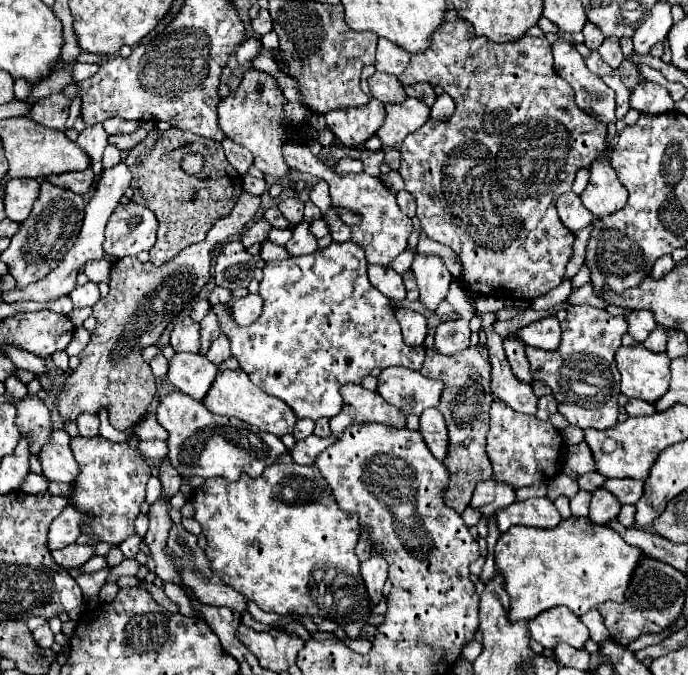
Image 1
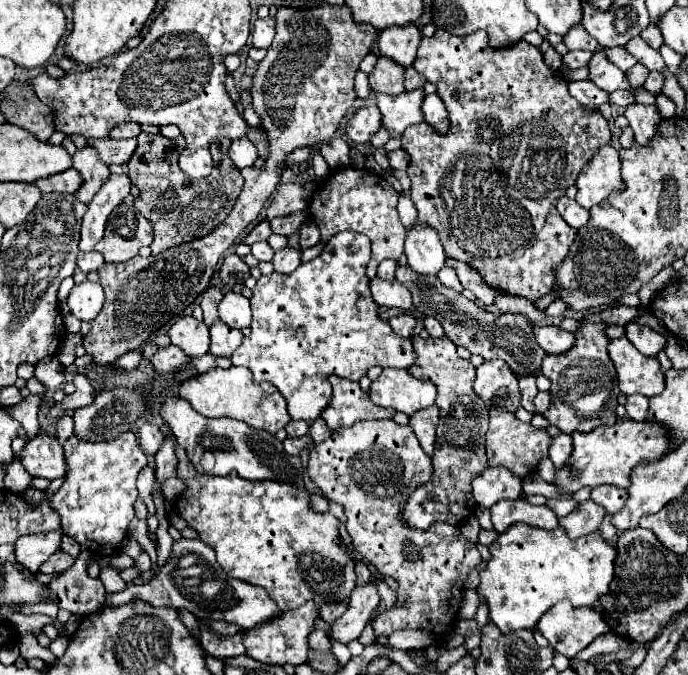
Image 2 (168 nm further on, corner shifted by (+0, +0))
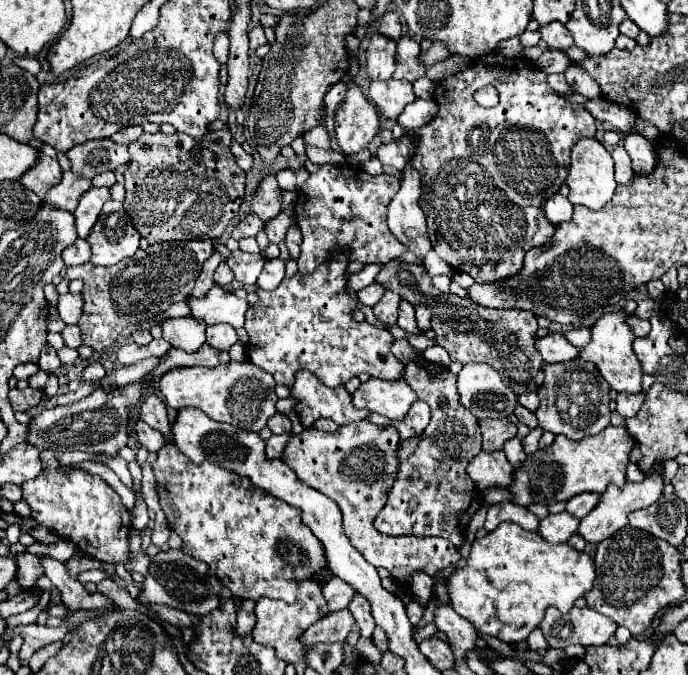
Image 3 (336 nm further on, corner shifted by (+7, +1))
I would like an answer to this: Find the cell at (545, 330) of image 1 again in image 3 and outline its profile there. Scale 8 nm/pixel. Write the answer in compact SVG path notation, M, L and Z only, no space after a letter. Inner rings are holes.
M549 333L537 339L535 347L545 363L561 363L579 355L579 349L575 349L575 345L571 345L563 333Z

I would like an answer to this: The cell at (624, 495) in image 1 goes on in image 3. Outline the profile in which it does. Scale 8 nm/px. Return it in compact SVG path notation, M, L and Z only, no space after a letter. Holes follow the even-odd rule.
M583 493L583 495L575 495L573 499L567 501L567 511L577 515L579 519L583 519L585 515L589 515L589 511L593 511L593 507L597 507L601 495L597 493Z

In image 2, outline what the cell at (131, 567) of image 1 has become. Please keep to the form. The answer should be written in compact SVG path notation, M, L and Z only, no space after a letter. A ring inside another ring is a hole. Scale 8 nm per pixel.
M82 550L72 568L58 574L50 584L52 602L76 616L86 616L98 612L106 598L100 578L90 578L86 572L86 560L91 557L88 550Z

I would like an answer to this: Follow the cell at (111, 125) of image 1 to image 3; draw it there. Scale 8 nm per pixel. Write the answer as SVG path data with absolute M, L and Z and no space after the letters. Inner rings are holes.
M141 125L123 127L121 131L117 131L117 133L111 137L111 141L113 141L113 143L121 143L121 145L129 145L129 143L131 143L131 141L135 141L135 139L137 139L141 133L143 133Z

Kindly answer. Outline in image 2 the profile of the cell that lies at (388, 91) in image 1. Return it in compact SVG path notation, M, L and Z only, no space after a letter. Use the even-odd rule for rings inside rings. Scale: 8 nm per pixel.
M380 56L378 64L370 72L370 86L378 94L396 96L404 92L404 68L400 68L394 60Z

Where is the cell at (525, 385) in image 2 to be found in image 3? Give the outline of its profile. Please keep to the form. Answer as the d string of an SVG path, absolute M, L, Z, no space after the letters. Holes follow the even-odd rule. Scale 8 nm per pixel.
M517 405L515 407L515 415L517 415L517 419L519 419L519 423L523 423L523 425L527 425L527 427L537 427L537 419L535 419L535 413L529 413L523 405Z

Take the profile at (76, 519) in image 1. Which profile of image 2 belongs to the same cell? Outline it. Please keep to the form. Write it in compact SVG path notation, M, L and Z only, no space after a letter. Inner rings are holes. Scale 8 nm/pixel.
M62 530L20 536L16 542L16 560L22 568L28 568L28 572L38 572L38 566L58 550L60 538Z

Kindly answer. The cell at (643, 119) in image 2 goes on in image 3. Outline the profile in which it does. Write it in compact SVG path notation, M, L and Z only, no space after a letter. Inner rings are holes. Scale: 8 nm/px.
M629 133L623 147L631 157L635 173L649 173L655 167L655 147L639 133Z

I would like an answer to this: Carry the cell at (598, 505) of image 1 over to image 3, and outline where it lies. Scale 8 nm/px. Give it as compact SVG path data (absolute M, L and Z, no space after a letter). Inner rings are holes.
M563 511L563 513L549 515L549 517L541 519L537 531L539 531L549 543L557 545L557 543L569 541L569 537L577 533L579 523L581 523L581 519L577 519L577 517L571 515L569 511Z

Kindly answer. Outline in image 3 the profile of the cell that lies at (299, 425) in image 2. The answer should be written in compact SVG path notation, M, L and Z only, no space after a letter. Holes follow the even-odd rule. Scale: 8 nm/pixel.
M275 413L275 415L269 419L267 427L269 427L275 435L279 435L279 433L291 433L291 421L289 421L289 417L283 415L283 413Z

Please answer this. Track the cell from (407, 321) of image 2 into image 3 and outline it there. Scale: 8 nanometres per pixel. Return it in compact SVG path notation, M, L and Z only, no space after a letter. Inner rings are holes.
M387 291L387 293L383 295L383 299L381 299L381 301L375 305L375 309L373 309L375 317L377 317L383 325L395 325L395 323L397 323L397 307L399 307L399 301L401 301L401 297L399 297L397 293Z

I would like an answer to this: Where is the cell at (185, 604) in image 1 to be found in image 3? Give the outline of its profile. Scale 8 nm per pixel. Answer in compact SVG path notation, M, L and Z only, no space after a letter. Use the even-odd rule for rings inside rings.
M243 599L241 611L237 611L237 629L235 629L237 635L247 635L247 633L251 633L253 623L255 623L253 607L255 607L255 603L253 603L251 599Z

